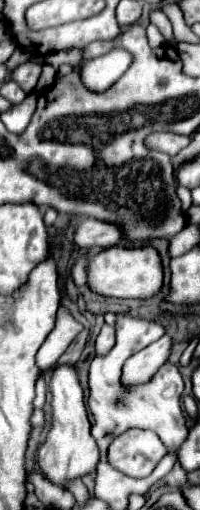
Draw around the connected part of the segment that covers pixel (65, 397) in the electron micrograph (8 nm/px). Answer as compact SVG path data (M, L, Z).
M58 363L50 379L50 405L52 405L52 425L46 441L40 445L40 467L52 483L62 485L66 479L82 477L96 469L98 447L90 435L90 421L84 407L84 391L74 365Z

